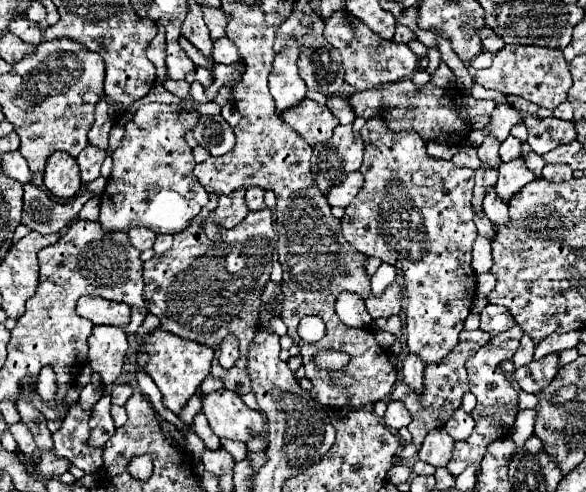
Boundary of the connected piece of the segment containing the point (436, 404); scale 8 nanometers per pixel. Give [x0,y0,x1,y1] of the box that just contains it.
[388,329,490,449]

